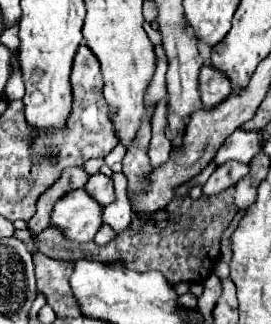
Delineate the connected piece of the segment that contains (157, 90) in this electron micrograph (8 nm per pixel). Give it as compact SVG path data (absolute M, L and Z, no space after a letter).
M158 63L158 65L156 65L156 73L154 73L152 81L150 81L150 91L146 93L146 101L158 103L158 101L166 95L166 79L164 79L164 75L166 75L166 65L168 65L168 63Z

